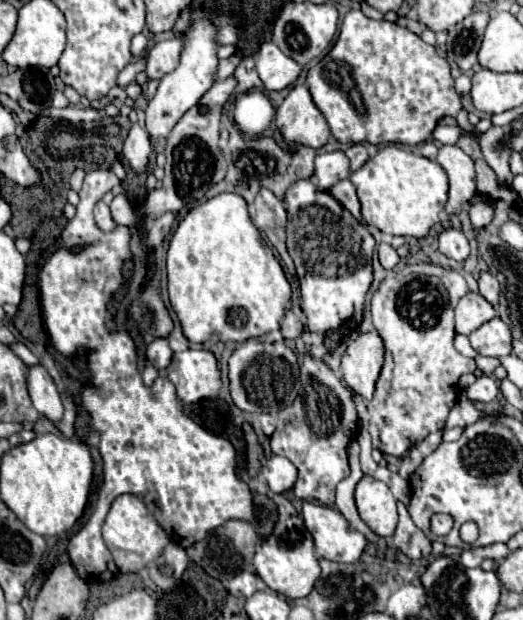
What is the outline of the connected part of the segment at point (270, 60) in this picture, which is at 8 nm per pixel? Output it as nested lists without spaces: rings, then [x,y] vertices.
[[[274,42],[262,44],[257,52],[256,71],[266,90],[282,90],[290,86],[302,66],[290,60]]]

